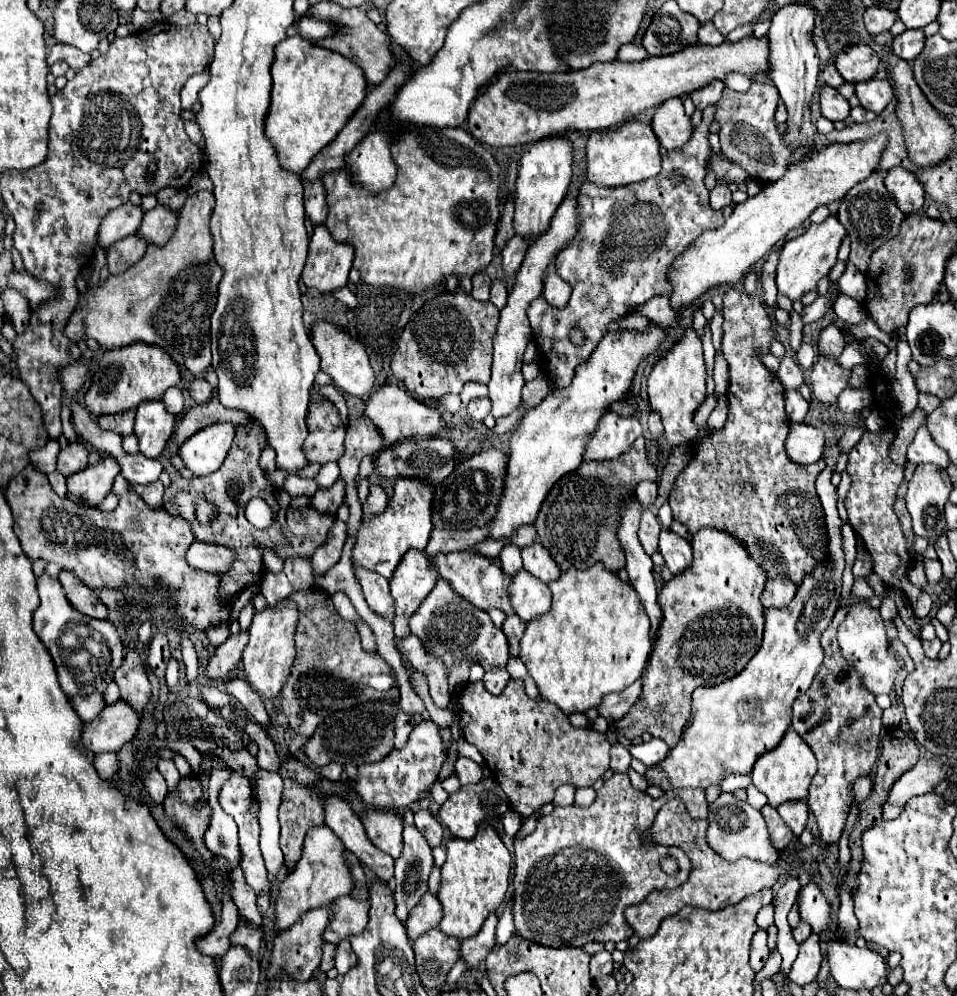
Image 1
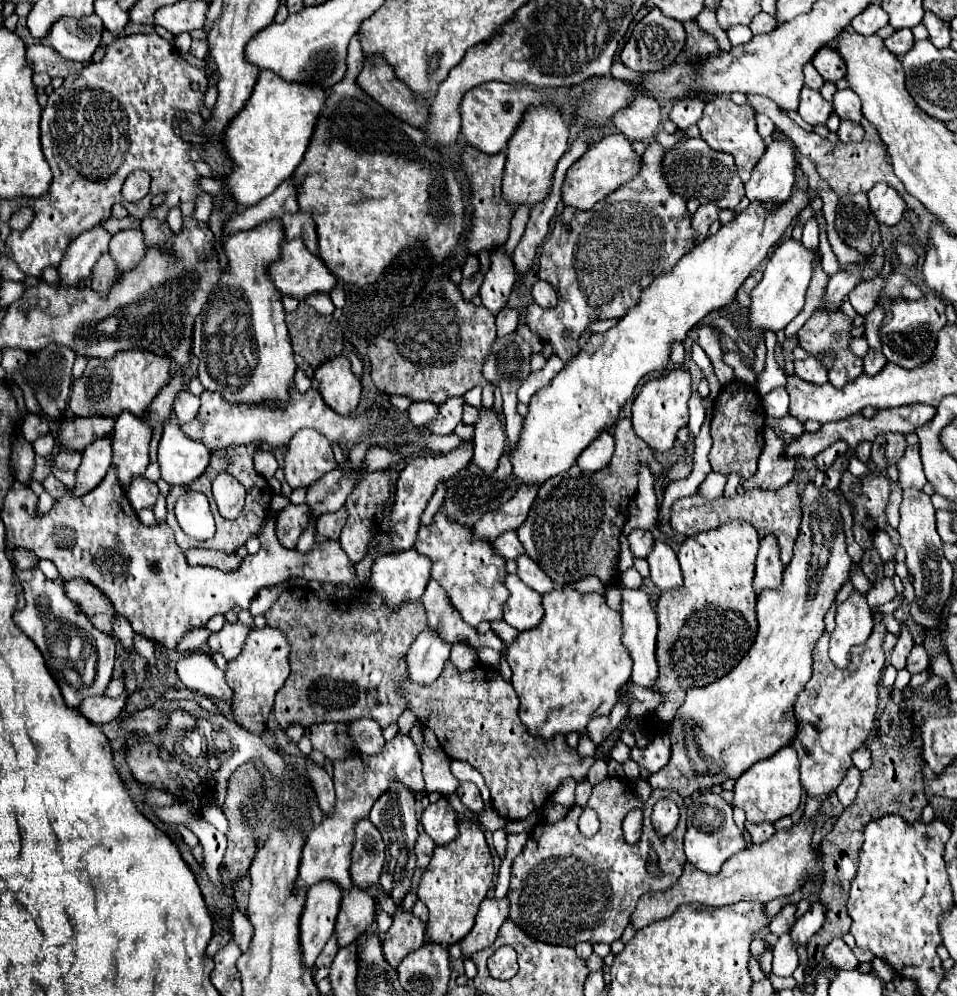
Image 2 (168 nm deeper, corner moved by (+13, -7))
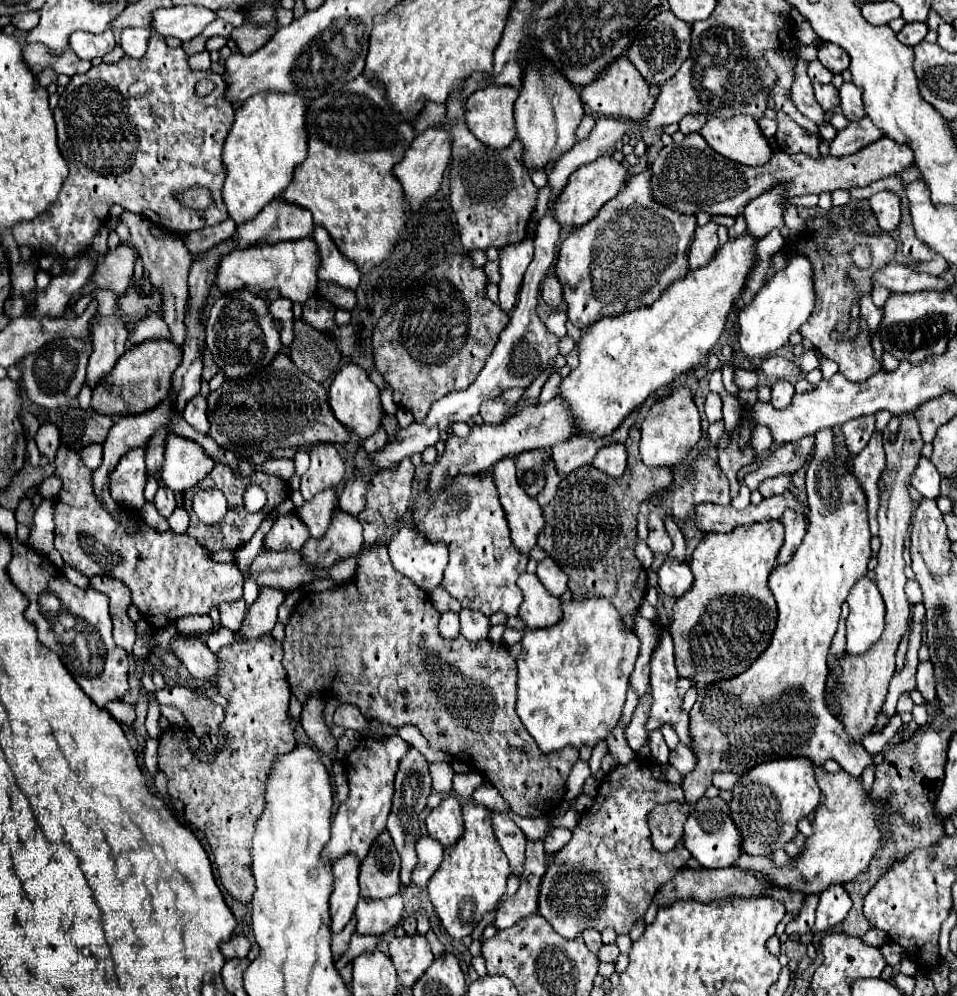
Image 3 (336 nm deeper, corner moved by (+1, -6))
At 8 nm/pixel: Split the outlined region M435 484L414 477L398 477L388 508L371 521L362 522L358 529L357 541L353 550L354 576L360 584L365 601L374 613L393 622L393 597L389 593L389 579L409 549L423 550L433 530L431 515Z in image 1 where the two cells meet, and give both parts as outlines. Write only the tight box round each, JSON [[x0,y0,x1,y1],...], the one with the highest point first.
[[353,477,435,580],[354,566,394,623]]

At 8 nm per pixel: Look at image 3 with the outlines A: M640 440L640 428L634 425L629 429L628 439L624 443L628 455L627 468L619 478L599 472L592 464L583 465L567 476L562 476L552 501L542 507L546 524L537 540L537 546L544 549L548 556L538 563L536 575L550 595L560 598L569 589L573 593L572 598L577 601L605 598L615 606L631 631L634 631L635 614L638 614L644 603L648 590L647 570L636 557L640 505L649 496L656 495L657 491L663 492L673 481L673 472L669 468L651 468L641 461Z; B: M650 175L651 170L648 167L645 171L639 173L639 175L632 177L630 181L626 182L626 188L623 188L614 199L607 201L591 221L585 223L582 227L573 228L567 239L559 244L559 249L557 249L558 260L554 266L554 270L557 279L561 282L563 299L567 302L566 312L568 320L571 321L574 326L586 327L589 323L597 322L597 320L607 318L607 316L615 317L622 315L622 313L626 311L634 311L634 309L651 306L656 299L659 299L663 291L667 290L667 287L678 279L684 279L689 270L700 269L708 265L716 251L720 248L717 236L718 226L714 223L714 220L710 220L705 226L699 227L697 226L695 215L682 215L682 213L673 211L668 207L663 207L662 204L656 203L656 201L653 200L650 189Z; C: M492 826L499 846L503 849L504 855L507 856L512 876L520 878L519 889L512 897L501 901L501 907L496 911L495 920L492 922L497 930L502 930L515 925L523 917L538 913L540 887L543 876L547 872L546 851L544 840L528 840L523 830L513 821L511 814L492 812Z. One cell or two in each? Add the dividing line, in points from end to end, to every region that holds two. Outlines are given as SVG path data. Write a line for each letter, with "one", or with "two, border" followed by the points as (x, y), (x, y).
A: two, border (547, 556), (566, 575), (568, 588)
B: two, border (698, 226), (694, 231), (693, 240), (687, 252), (687, 265), (689, 269)
C: two, border (527, 839), (523, 852), (521, 878)

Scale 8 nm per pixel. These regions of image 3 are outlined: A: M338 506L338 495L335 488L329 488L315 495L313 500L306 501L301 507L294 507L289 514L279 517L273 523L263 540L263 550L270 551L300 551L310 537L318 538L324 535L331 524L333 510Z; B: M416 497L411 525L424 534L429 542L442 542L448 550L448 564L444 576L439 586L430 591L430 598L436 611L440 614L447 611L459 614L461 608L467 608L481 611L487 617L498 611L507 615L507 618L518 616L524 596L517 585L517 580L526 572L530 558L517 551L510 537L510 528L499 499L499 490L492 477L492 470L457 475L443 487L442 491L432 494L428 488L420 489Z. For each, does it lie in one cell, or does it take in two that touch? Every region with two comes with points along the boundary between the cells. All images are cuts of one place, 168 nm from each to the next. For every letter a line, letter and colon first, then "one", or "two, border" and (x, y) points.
A: two, border (291, 512), (304, 524), (310, 536)
B: two, border (439, 585), (451, 595), (462, 607)

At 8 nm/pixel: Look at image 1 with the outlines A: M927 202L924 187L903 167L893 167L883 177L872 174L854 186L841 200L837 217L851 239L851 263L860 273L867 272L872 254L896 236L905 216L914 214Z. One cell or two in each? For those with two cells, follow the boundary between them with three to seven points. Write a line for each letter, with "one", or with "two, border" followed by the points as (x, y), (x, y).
A: two, border (884, 177), (885, 188), (904, 216)

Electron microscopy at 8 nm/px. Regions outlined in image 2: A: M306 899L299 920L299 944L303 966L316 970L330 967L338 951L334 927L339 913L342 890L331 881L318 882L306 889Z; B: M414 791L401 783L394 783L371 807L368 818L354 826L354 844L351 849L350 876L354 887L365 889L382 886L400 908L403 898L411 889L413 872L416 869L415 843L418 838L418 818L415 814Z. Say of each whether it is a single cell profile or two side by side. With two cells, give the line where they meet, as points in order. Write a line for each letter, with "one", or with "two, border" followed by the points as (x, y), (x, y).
A: two, border (333, 935), (318, 953), (314, 961), (314, 969)
B: two, border (368, 818), (380, 833), (384, 845), (385, 856), (378, 878), (379, 884)

